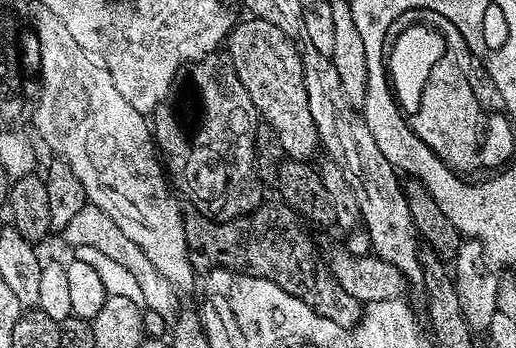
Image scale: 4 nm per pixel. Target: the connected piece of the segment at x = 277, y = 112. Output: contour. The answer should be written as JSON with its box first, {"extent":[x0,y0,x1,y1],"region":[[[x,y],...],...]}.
{"extent":[225,16,321,162],"region":[[[250,16],[244,19],[244,22],[236,21],[232,25],[231,33],[225,39],[226,57],[237,72],[241,84],[245,84],[245,92],[249,92],[249,100],[253,100],[260,119],[272,126],[274,141],[279,142],[282,153],[296,162],[311,162],[314,154],[320,153],[321,147],[317,124],[313,122],[313,115],[309,112],[309,96],[305,92],[303,61],[299,50],[291,38],[285,36],[281,28],[277,28],[277,24],[269,24],[269,20]]]}

